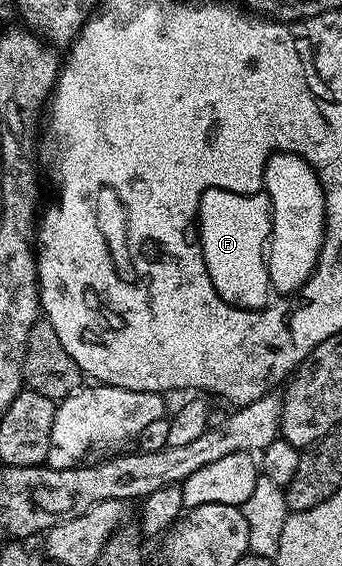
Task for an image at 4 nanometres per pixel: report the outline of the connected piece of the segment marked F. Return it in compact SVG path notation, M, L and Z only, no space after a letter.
M211 186L202 193L198 209L198 240L208 276L218 295L243 310L261 310L270 305L272 289L267 266L270 241L270 198L265 192L237 194Z

